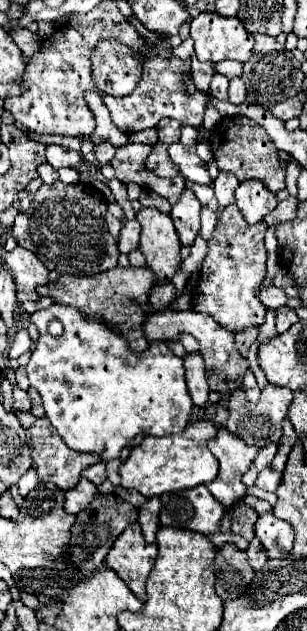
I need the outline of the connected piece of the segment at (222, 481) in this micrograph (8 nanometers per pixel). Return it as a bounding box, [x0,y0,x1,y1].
[208,428,258,506]

